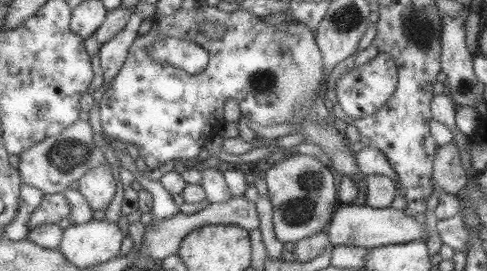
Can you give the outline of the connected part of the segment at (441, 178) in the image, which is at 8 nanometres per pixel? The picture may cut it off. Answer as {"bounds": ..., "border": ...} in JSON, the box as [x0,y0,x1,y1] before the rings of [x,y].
{"bounds":[431,139,467,194],"border":[[[454,139],[436,149],[431,178],[437,189],[450,194],[455,194],[466,186],[467,176]]]}

